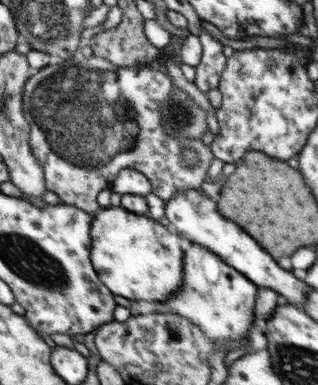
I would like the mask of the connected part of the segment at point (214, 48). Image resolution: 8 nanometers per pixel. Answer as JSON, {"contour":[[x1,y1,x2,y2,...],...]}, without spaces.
{"contour":[[201,29,199,34,199,42,201,43,201,55,196,67,195,86,202,93,206,93,209,89,216,89,221,79,220,71,224,67,224,59,222,55,222,47,220,41,214,37,210,37,210,33]]}

